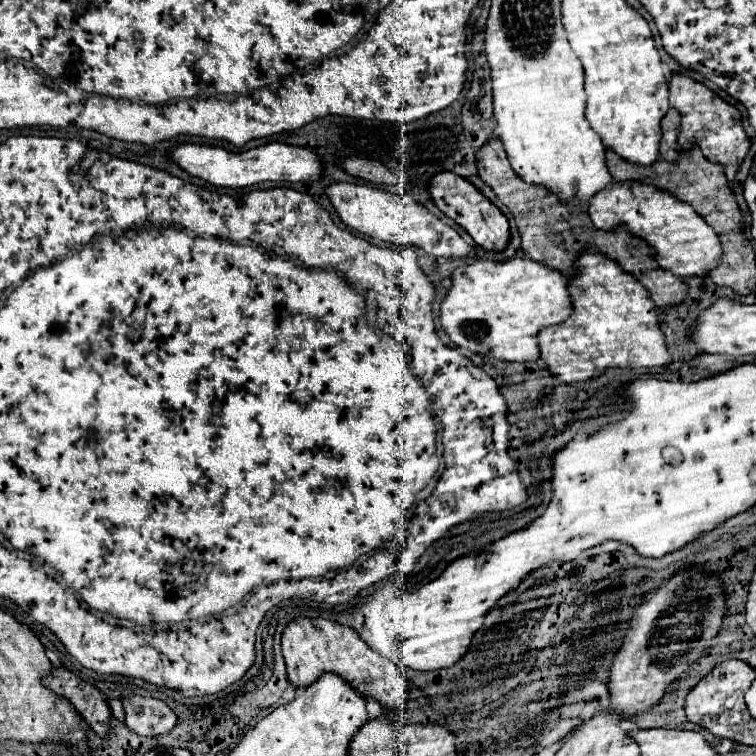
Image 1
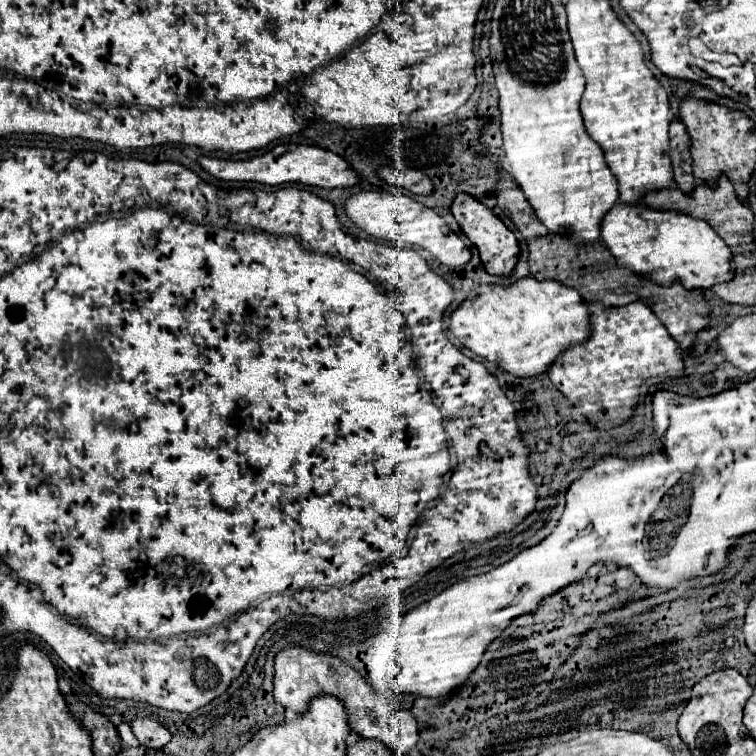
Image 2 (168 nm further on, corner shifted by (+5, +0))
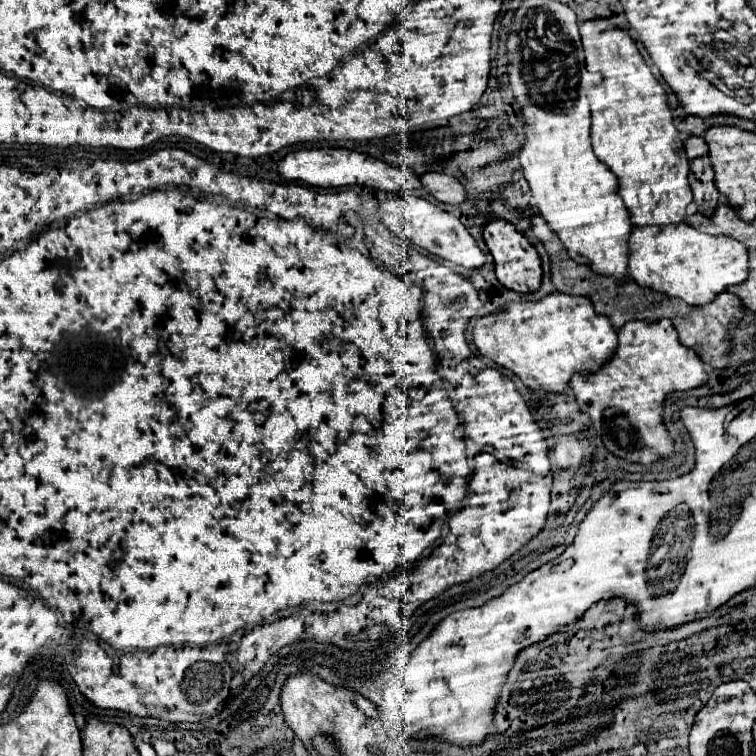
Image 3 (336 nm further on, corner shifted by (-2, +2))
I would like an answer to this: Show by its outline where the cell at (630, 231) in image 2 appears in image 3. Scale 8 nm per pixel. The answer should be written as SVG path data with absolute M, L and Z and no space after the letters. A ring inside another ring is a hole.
M680 222L672 226L632 226L628 240L628 272L640 284L682 298L686 304L704 306L732 284L748 278L746 246L728 236L710 236Z

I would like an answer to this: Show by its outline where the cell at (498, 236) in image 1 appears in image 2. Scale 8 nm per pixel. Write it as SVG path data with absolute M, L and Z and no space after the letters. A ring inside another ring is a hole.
M459 194L455 198L451 212L455 220L459 222L461 230L465 232L465 236L477 246L485 270L493 276L511 276L517 266L517 256L519 256L519 242L513 236L513 232L487 206L483 206L481 202L477 202L473 196L467 196L467 194Z

